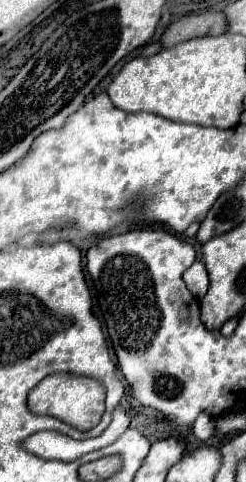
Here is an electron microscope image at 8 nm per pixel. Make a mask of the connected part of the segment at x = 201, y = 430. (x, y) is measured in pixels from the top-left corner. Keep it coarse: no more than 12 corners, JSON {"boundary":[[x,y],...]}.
{"boundary":[[205,414],[193,424],[193,436],[207,440],[213,436],[215,420]]}

